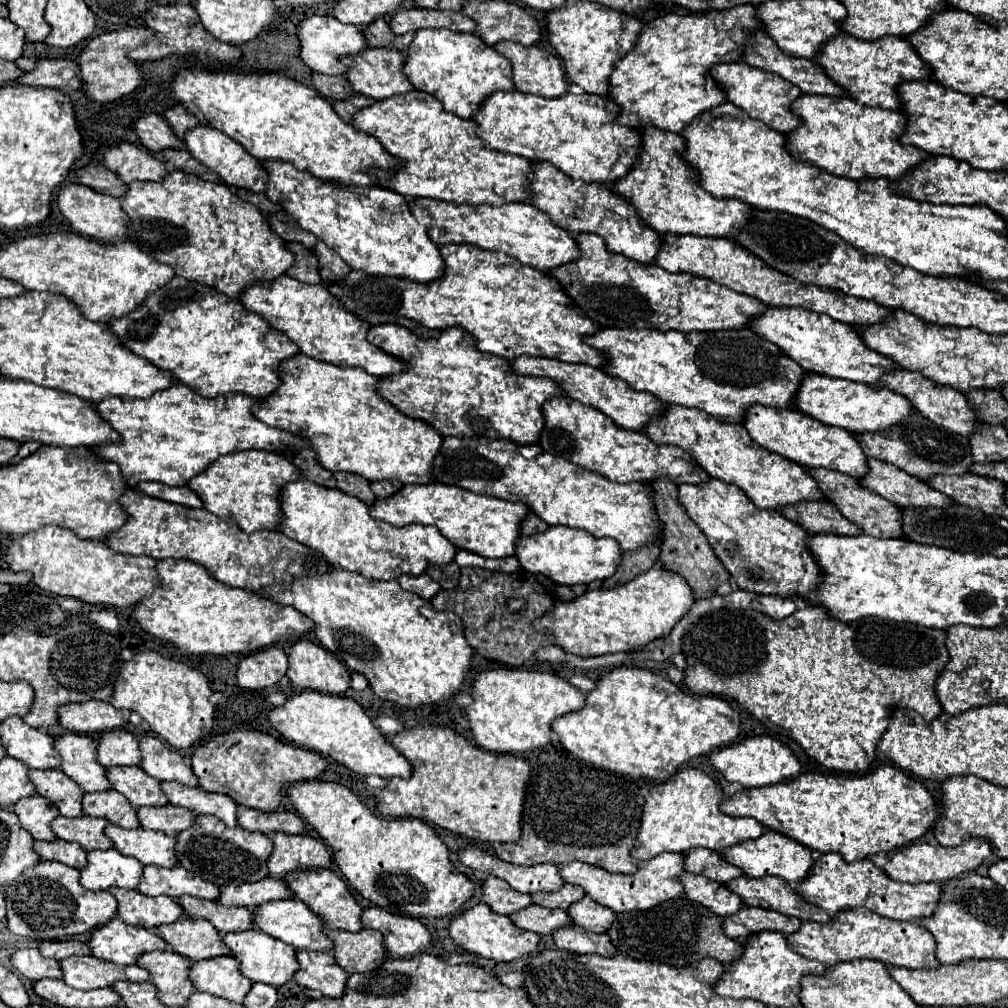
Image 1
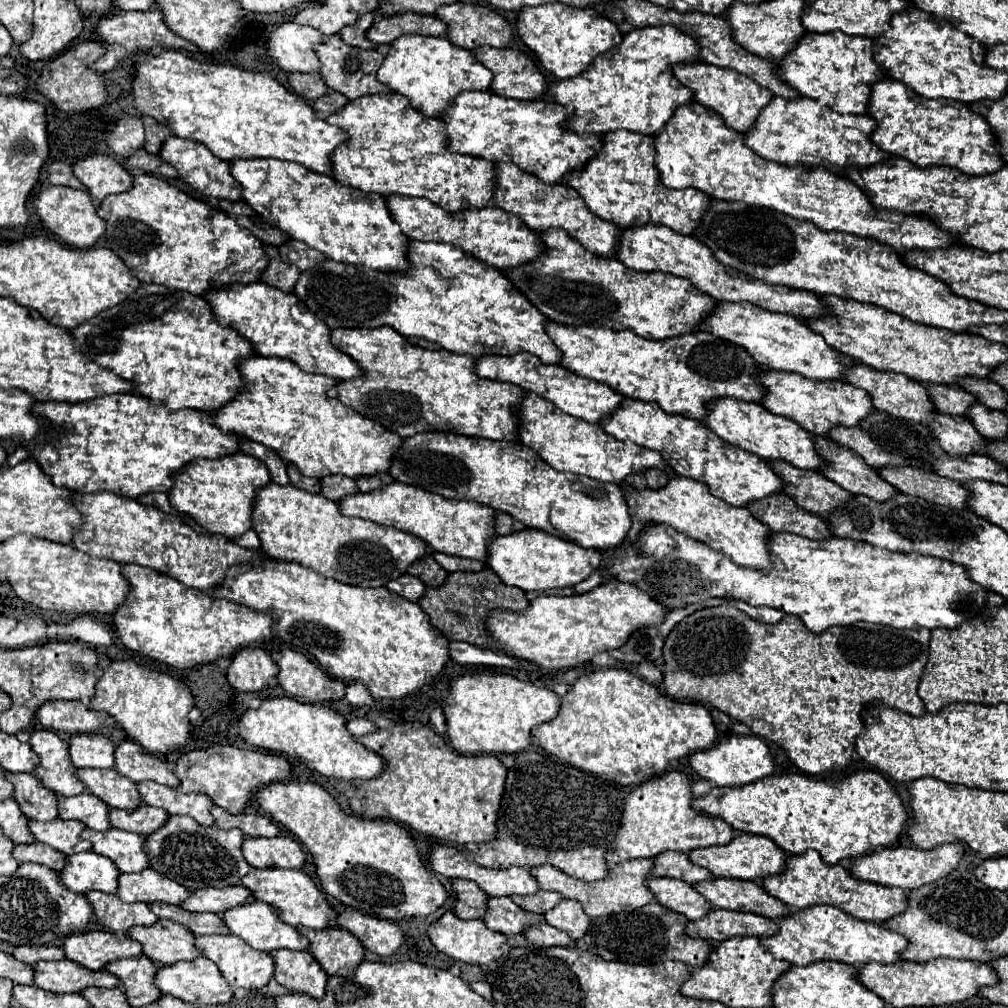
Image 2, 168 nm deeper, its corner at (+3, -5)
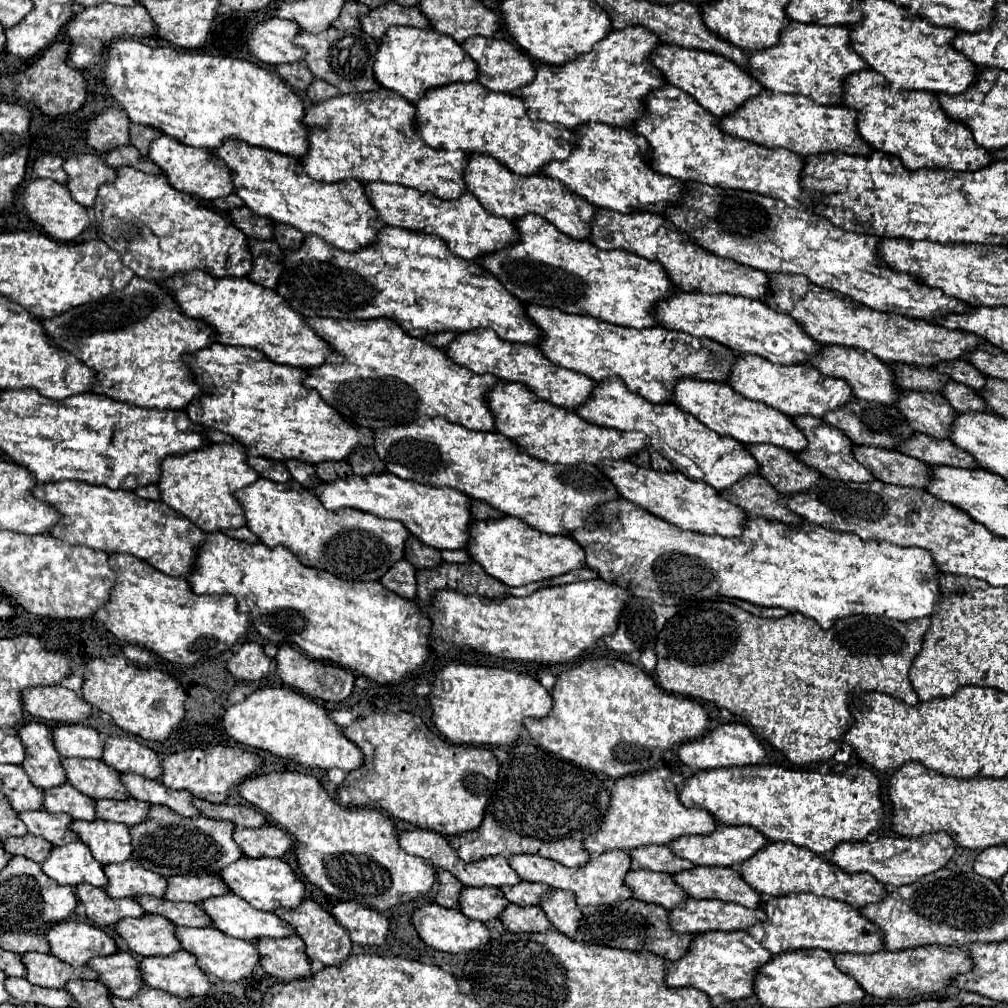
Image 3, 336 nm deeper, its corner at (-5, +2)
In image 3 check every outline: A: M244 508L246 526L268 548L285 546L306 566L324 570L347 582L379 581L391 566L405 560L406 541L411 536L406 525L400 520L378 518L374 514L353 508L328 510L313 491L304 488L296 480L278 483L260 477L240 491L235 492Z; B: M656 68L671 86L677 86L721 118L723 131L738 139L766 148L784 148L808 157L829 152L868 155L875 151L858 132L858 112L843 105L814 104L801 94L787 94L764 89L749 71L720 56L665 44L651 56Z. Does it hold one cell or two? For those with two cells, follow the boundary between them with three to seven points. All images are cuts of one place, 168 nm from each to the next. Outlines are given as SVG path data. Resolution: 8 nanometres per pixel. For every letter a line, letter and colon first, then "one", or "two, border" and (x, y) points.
A: one
B: two, border (763, 89), (753, 97), (750, 97), (732, 113), (721, 119)

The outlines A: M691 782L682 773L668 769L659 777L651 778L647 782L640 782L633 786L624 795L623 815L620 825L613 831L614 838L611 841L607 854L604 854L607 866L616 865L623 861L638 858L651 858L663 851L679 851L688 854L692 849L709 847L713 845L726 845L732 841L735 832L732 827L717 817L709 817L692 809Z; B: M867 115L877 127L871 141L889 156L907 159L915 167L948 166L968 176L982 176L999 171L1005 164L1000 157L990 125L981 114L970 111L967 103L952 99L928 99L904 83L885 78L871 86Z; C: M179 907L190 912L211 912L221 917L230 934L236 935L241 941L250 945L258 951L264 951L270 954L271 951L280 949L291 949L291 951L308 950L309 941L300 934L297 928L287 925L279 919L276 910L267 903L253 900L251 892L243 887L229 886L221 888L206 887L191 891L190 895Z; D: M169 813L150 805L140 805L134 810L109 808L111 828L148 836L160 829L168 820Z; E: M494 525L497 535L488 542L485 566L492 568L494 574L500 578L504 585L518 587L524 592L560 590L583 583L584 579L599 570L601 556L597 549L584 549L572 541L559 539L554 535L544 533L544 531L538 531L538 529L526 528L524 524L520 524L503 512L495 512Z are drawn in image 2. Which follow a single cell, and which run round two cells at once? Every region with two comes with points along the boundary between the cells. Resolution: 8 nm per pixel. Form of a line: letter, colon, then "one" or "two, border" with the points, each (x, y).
A: one
B: one
C: two, border (251, 900), (233, 906), (216, 913)
D: one
E: two, border (526, 528), (508, 534), (497, 534)

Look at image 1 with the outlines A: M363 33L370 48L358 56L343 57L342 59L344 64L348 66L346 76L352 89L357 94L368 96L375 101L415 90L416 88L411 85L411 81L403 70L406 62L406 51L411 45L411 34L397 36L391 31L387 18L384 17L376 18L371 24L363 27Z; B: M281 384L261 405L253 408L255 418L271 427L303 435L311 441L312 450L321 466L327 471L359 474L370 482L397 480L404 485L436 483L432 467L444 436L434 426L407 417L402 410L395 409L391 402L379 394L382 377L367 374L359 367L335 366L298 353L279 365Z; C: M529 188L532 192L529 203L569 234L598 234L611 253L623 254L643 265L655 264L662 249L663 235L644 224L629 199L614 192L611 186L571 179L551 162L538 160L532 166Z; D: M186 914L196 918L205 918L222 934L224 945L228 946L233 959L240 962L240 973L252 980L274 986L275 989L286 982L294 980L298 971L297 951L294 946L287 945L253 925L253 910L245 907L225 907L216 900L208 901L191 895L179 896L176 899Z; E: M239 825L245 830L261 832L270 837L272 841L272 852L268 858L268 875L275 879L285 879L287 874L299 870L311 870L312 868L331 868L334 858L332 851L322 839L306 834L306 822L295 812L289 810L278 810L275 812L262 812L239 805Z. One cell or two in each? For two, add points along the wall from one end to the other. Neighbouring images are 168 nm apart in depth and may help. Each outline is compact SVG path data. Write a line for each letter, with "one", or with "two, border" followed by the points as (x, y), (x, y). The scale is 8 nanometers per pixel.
A: two, border (370, 47), (393, 47), (405, 53)
B: one
C: one
D: two, border (254, 927), (242, 931), (231, 931), (222, 935)
E: two, border (305, 833), (293, 834), (278, 831), (269, 836)

